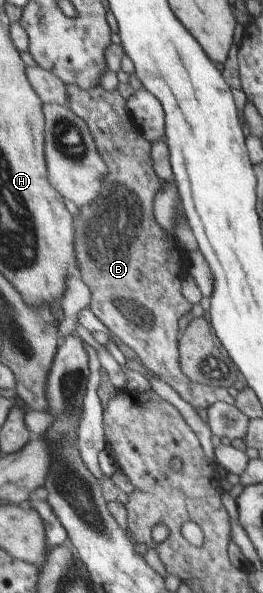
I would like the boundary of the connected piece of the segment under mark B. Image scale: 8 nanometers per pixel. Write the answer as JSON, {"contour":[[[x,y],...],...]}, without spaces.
{"contour":[[[65,85],[65,93],[65,106],[86,123],[98,155],[108,164],[98,202],[82,208],[82,218],[77,222],[82,230],[86,258],[90,260],[88,270],[88,264],[82,268],[84,260],[77,258],[80,278],[91,295],[89,309],[105,326],[106,332],[126,344],[153,375],[166,382],[194,409],[208,409],[218,401],[232,405],[232,397],[224,387],[192,383],[180,367],[176,339],[178,320],[191,308],[180,293],[188,259],[186,252],[177,248],[154,218],[153,199],[162,184],[154,174],[149,143],[134,127],[126,101],[116,89],[106,92],[95,87],[81,91],[73,85]]]}

